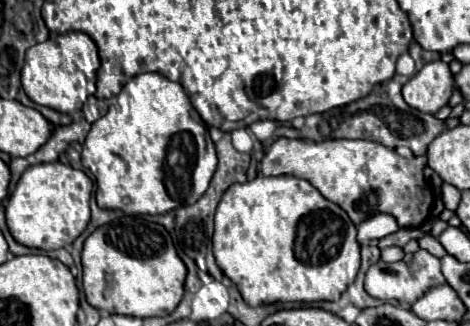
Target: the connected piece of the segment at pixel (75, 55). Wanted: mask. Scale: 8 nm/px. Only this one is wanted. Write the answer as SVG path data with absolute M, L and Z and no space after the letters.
M81 31L60 35L55 33L47 41L37 43L27 51L25 65L21 71L21 85L33 103L51 107L67 115L77 115L87 97L95 93L97 69L97 45L89 35Z

